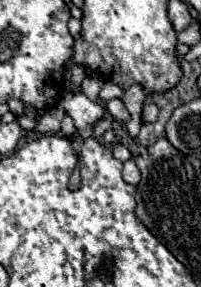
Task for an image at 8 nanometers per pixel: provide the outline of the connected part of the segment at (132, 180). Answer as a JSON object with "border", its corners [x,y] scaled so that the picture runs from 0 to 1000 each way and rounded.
{"border":[[[627,561],[627,568],[617,568],[617,624],[627,624],[627,638],[647,638],[647,645],[687,645],[687,638],[697,638],[697,596],[687,596],[687,582],[667,575],[667,561]]]}

